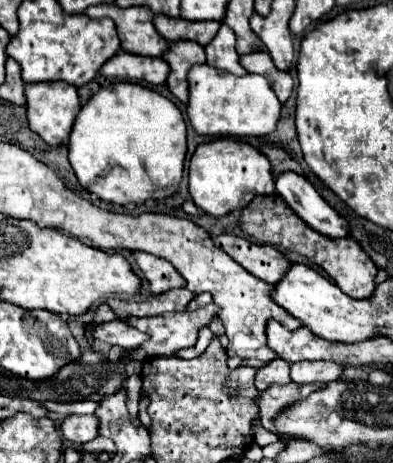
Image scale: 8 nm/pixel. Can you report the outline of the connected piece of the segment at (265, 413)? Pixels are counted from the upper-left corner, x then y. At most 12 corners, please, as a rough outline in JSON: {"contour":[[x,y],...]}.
{"contour":[[274,385],[258,401],[262,425],[278,435],[274,419],[292,403],[324,389],[312,385]]}

